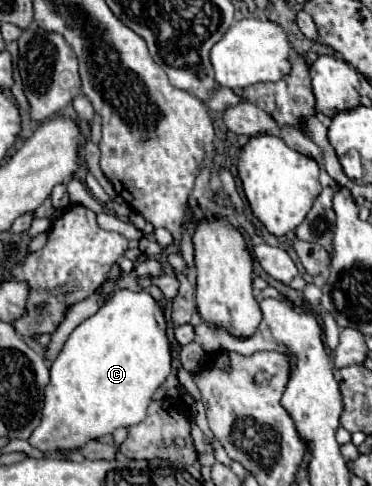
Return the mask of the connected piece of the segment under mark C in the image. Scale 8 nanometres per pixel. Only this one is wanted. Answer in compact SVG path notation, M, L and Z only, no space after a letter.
M115 289L99 311L69 335L51 365L43 419L29 443L43 453L69 451L117 427L137 425L145 419L155 389L169 373L171 349L161 305L147 291Z

